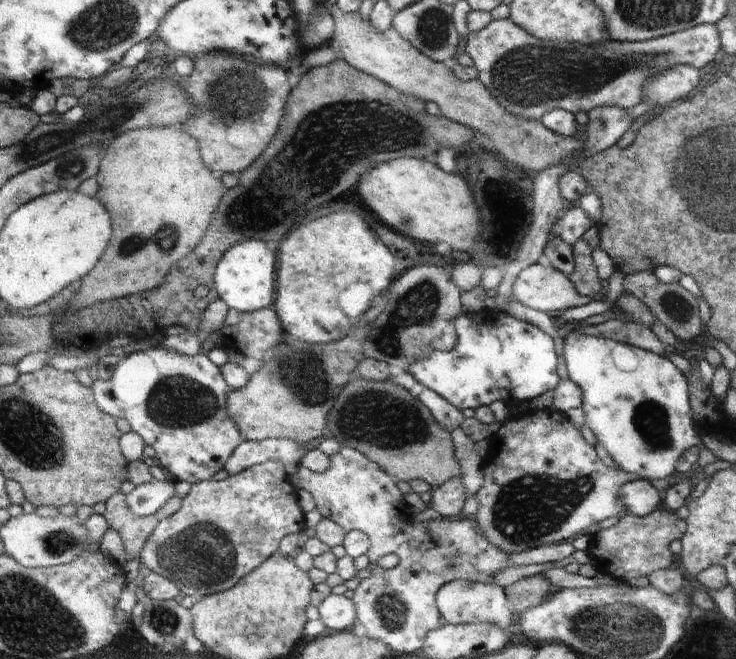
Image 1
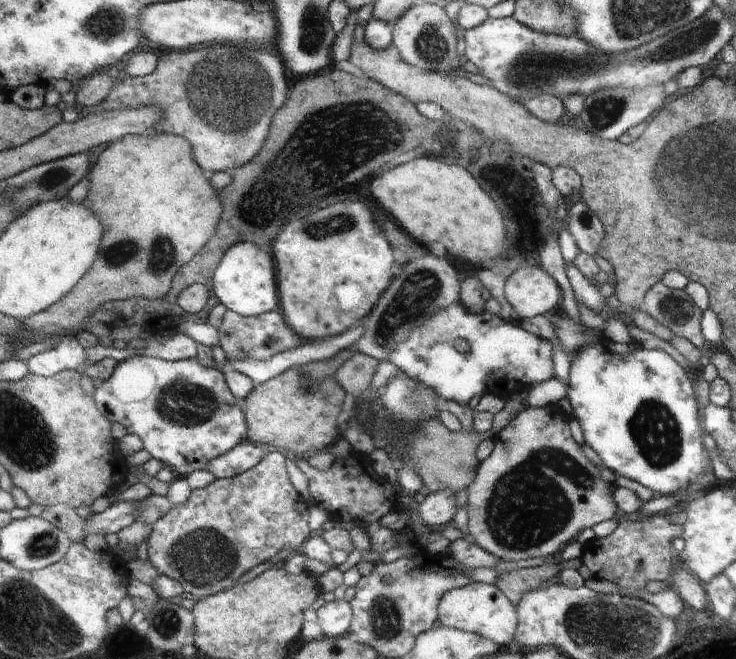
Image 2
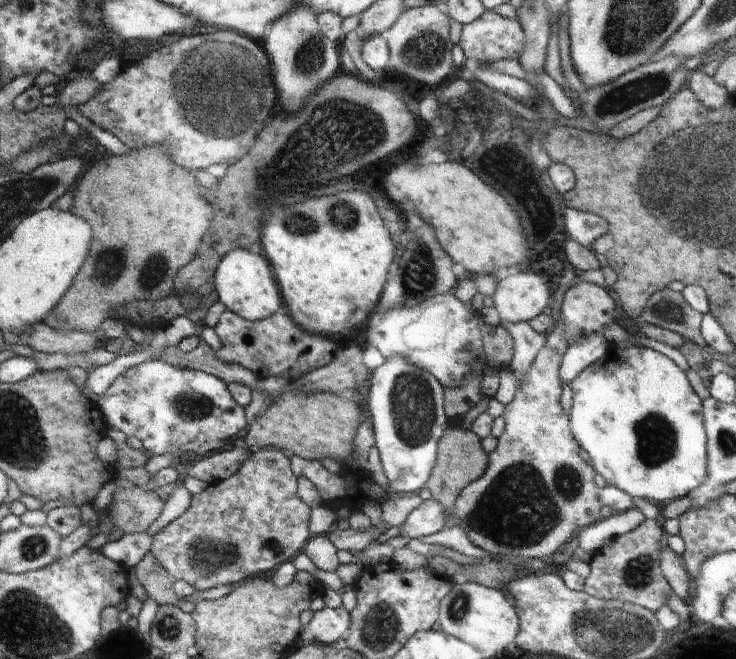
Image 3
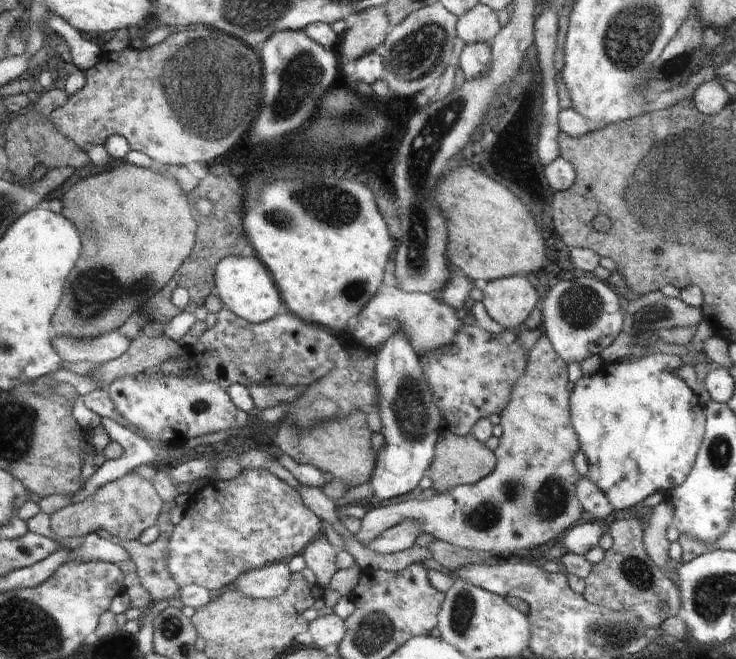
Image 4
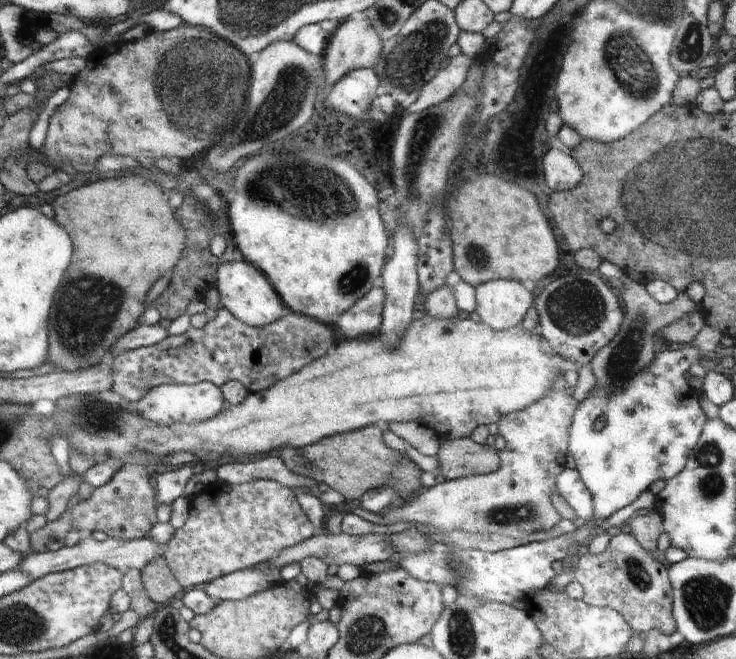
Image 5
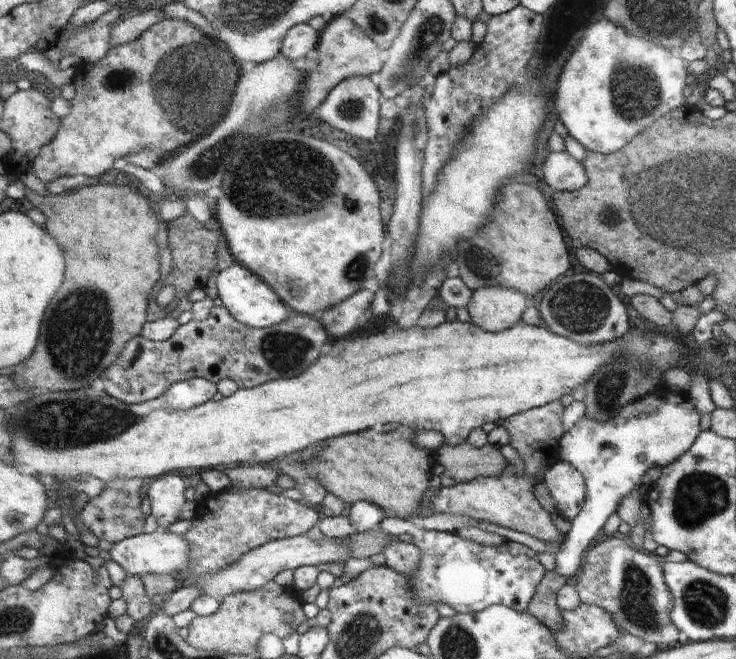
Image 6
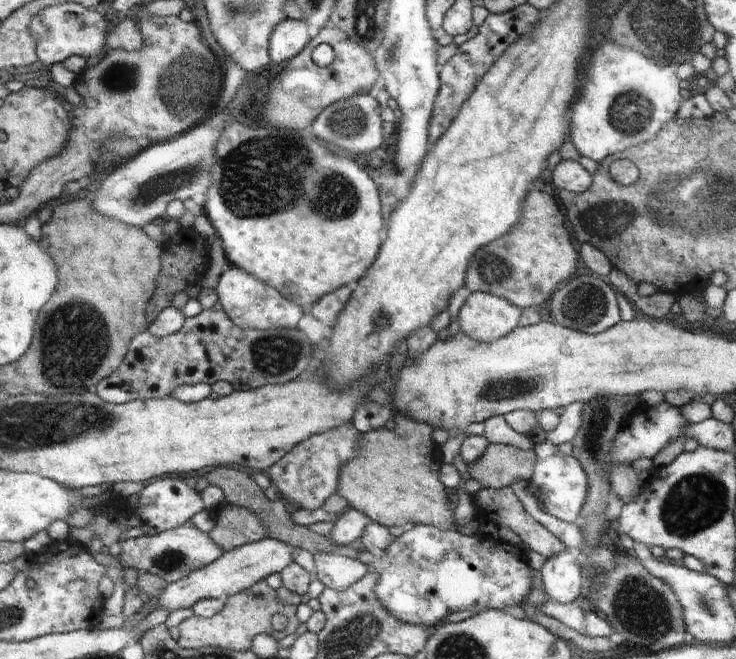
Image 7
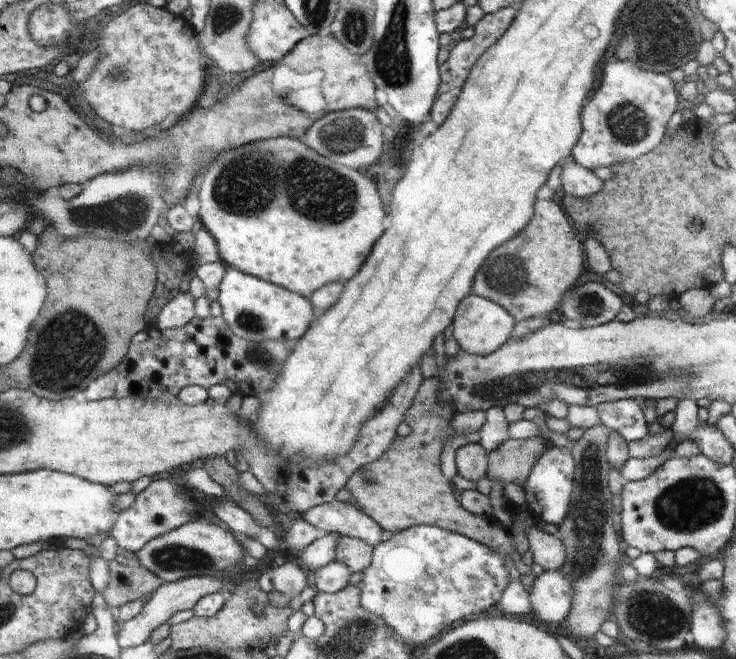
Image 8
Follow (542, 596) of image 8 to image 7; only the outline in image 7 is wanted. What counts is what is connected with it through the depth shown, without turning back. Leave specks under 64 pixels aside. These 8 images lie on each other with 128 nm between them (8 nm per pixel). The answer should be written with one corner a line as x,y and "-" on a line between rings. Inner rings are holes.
564,550
562,554
548,558
539,572
542,590
548,601
571,603
585,593
577,551

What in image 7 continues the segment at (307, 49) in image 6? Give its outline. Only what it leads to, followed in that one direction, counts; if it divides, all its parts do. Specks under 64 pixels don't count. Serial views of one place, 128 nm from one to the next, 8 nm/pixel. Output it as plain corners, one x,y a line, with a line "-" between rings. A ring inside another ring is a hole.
286,19
271,36
270,55
272,62
284,62
294,58
311,41
310,27
306,21

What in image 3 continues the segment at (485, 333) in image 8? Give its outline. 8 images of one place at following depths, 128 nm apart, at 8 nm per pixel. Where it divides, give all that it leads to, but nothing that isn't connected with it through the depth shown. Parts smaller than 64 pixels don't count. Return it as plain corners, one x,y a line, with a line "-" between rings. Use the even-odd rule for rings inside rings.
520,271
500,279
492,297
499,318
508,322
530,322
546,308
550,284
532,271

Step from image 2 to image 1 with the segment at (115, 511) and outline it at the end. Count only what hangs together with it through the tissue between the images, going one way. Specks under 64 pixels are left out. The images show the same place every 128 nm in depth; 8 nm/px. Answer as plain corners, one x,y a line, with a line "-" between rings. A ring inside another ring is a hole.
172,476
165,479
153,478
150,482
135,486
125,495
125,502
134,516
154,515
174,495
177,494
177,482

